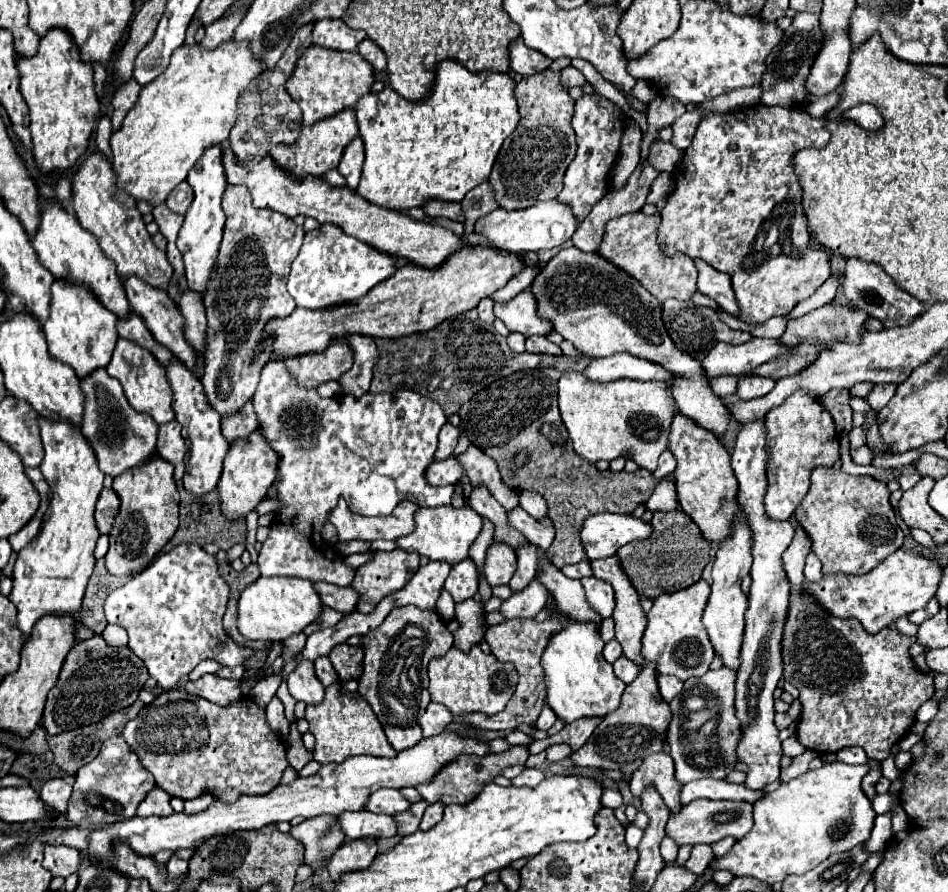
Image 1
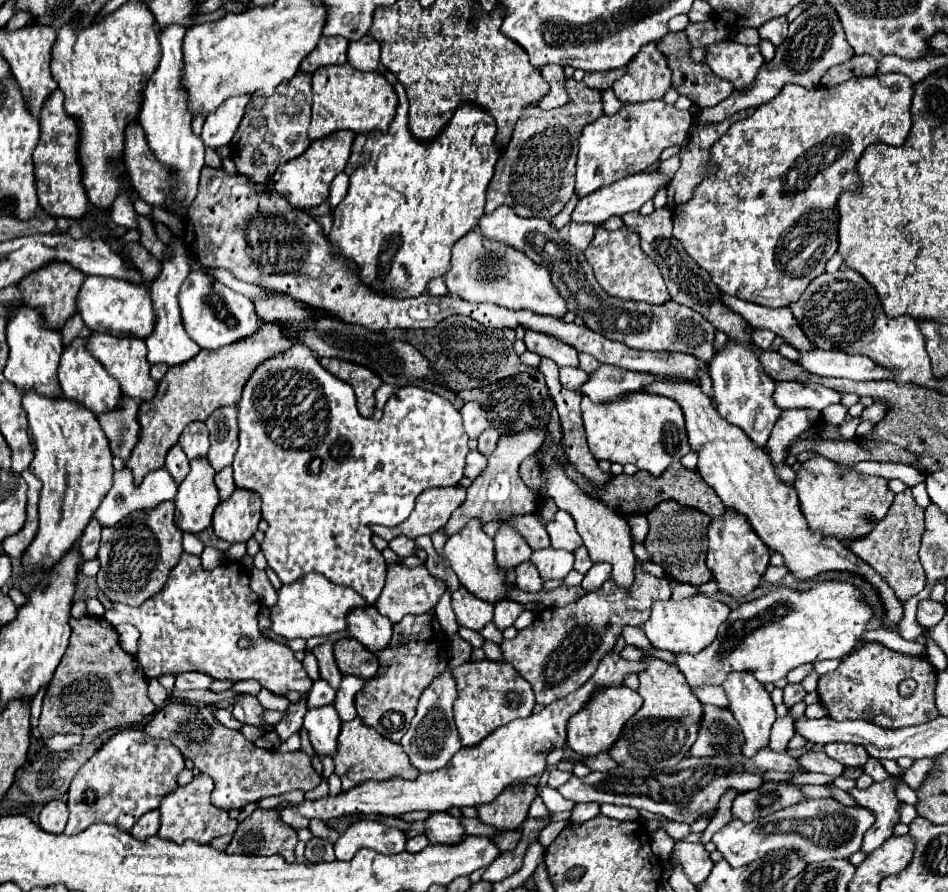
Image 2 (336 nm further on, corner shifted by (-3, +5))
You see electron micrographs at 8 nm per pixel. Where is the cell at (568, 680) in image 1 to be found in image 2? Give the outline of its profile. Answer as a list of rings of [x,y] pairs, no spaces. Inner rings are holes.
[[[618,685],[618,687],[602,687],[596,693],[592,693],[590,701],[574,715],[568,719],[568,745],[584,757],[592,757],[598,755],[602,751],[608,751],[612,741],[616,741],[616,737],[620,735],[620,729],[624,727],[624,723],[642,707],[642,697],[634,691],[628,689],[626,685]]]

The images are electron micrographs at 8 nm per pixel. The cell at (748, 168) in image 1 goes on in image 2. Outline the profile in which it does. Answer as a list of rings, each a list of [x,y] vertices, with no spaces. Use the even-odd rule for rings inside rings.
[[[886,73],[886,75],[872,75],[872,77],[854,77],[834,87],[816,87],[816,89],[804,89],[798,85],[786,85],[772,101],[760,105],[756,113],[748,119],[736,121],[726,135],[720,137],[710,149],[710,165],[706,167],[708,175],[700,181],[700,185],[694,189],[694,195],[690,201],[674,205],[672,207],[672,219],[674,219],[674,237],[682,243],[686,253],[712,275],[712,281],[720,287],[722,293],[734,295],[738,299],[758,303],[764,307],[788,307],[790,303],[798,301],[804,289],[824,273],[826,261],[836,253],[838,249],[838,209],[836,201],[844,189],[856,189],[858,177],[854,173],[854,165],[866,145],[884,141],[884,143],[898,143],[902,145],[906,141],[906,135],[912,127],[910,119],[910,101],[912,101],[912,81],[900,73]],[[784,269],[796,271],[796,277],[786,273]]]

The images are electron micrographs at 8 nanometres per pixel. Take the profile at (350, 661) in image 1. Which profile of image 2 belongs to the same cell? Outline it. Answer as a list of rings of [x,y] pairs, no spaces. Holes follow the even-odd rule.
[[[348,637],[334,645],[336,665],[342,675],[356,675],[360,679],[372,679],[378,671],[378,659],[360,641]]]

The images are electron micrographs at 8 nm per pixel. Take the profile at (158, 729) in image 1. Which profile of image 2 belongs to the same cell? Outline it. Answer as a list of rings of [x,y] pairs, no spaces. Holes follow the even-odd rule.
[[[168,703],[156,711],[142,731],[152,739],[170,741],[180,749],[186,761],[192,761],[200,773],[214,779],[212,803],[220,809],[242,809],[252,801],[268,795],[282,795],[292,789],[310,791],[320,783],[320,775],[314,773],[310,757],[302,751],[278,753],[270,749],[260,749],[248,741],[240,731],[224,727],[214,713],[214,705],[192,705],[192,703]]]

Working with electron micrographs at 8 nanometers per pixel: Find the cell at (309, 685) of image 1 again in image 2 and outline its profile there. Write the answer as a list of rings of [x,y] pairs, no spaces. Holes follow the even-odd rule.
[[[322,705],[308,709],[304,715],[304,727],[310,733],[312,747],[322,755],[334,755],[336,737],[340,733],[340,717],[336,715],[334,705]]]

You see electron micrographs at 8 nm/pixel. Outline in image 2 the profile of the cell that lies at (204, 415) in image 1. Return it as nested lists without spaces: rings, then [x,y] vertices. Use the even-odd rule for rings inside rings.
[[[206,457],[190,461],[190,473],[178,487],[176,503],[176,525],[182,531],[198,533],[212,521],[212,511],[220,503],[218,489],[214,485],[216,471]]]

